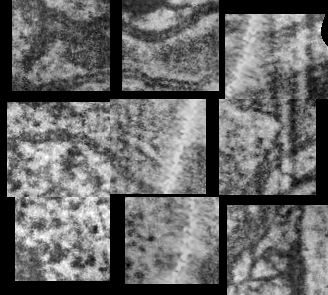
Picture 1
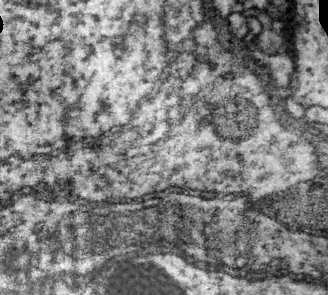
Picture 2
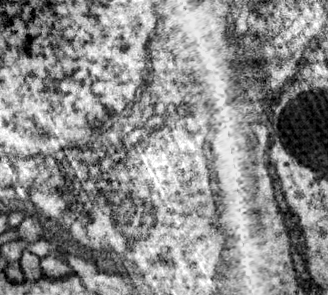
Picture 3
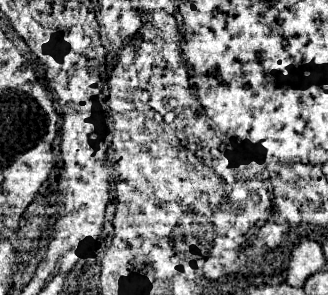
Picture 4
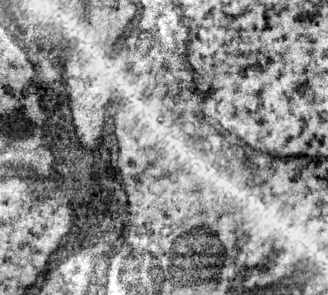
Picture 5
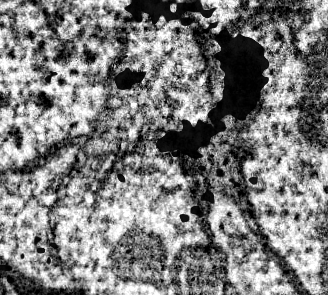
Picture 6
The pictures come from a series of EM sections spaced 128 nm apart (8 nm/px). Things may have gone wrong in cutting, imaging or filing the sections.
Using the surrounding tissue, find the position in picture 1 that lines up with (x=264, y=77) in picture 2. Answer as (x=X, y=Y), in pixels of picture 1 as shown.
(x=272, y=227)

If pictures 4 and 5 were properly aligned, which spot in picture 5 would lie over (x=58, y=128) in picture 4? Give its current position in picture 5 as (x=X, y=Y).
(x=65, y=134)

